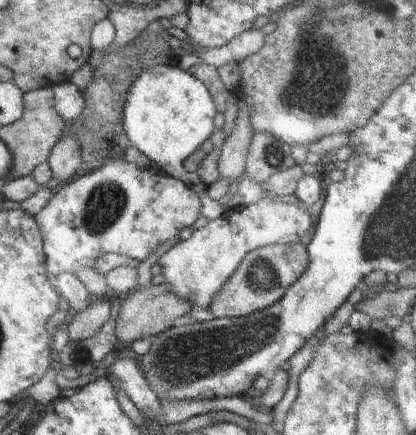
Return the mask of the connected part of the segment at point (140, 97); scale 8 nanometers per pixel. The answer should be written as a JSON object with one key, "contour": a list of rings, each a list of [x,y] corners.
{"contour":[[[169,63],[146,69],[136,80],[133,80],[129,88],[124,108],[122,111],[122,122],[124,132],[127,134],[131,145],[137,147],[143,155],[147,155],[153,161],[153,166],[165,171],[167,174],[183,181],[191,187],[201,199],[201,214],[209,220],[214,220],[222,216],[226,205],[218,201],[213,201],[208,195],[206,186],[200,181],[195,172],[184,169],[182,161],[189,157],[210,138],[215,128],[215,115],[217,108],[207,86],[199,81],[192,73],[186,70],[185,65]]]}

